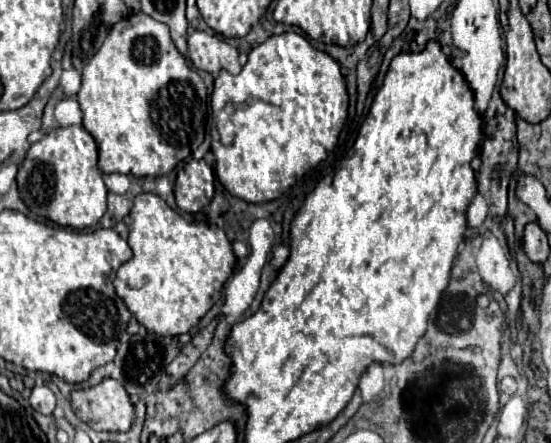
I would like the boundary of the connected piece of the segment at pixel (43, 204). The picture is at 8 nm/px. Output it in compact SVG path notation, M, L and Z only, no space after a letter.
M75 68L63 72L61 88L65 90L67 98L55 106L55 118L61 126L67 128L57 128L45 134L43 140L31 144L17 172L17 188L21 200L33 214L49 218L59 226L77 230L95 226L107 208L107 188L103 184L103 174L97 168L97 144L83 126L73 126L80 125L83 116L79 102L69 96L75 96L80 86L81 74Z

